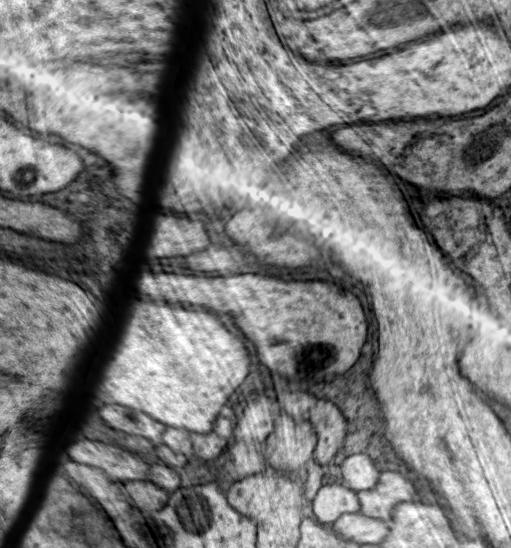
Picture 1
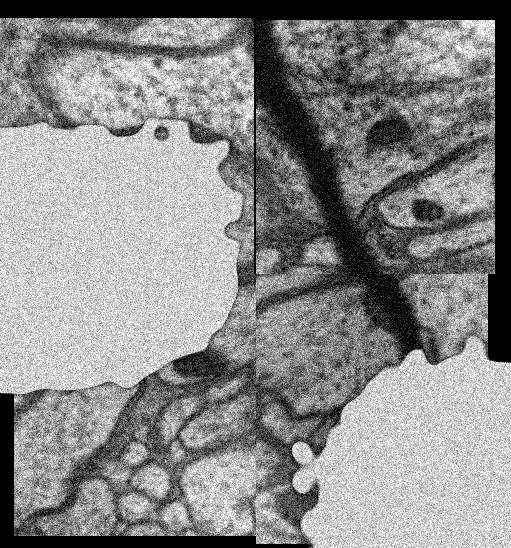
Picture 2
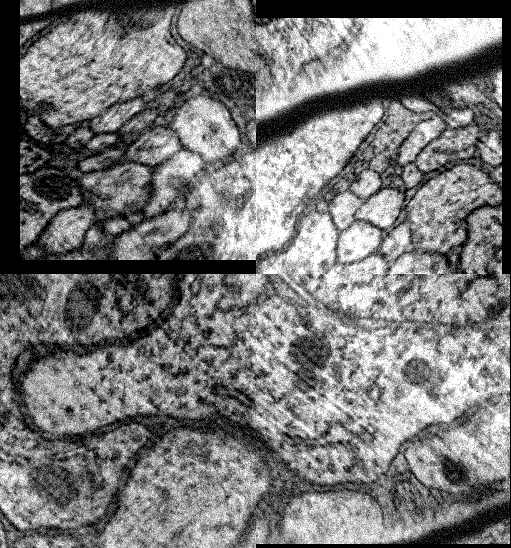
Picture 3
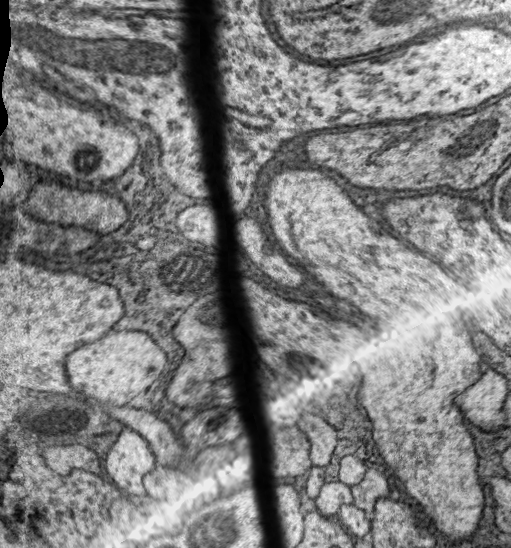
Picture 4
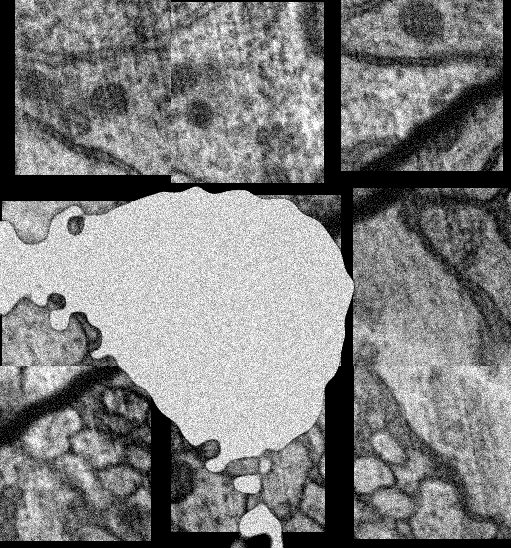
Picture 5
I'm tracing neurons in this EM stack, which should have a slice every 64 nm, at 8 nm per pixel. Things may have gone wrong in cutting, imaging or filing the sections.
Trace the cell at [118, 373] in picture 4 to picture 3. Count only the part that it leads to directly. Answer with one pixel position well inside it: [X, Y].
[223, 23]

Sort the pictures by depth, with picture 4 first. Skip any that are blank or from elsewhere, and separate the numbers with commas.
4, 1, 5, 2, 3

